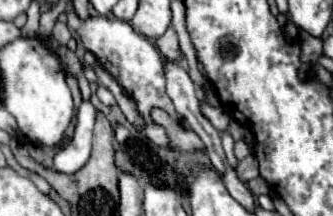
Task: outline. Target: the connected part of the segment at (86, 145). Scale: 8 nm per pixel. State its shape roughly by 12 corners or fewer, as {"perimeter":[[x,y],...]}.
{"perimeter":[[83,102],[75,138],[57,152],[57,172],[75,174],[91,156],[95,106]]}

